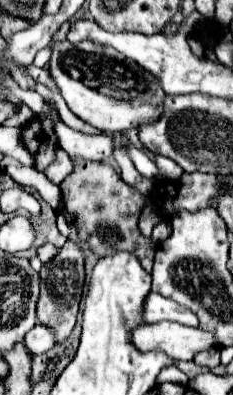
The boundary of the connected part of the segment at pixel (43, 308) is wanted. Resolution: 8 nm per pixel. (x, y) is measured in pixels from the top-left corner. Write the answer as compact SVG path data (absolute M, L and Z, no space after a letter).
M67 241L49 263L43 263L39 277L41 277L41 297L37 299L37 319L39 323L55 331L57 337L55 343L63 343L75 327L75 317L83 291L85 271L83 271L83 251L79 249L79 245Z

